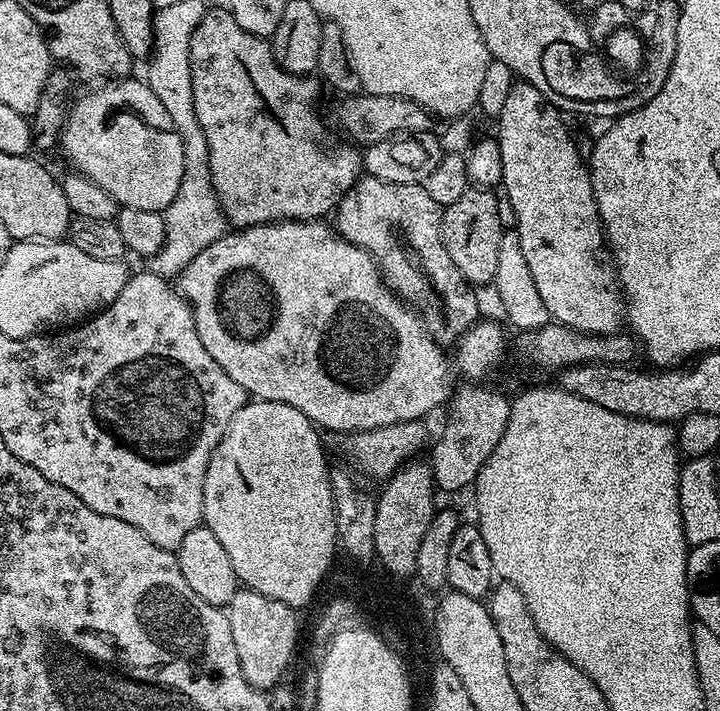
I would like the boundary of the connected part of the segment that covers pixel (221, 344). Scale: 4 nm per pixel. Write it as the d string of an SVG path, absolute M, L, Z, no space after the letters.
M323 219L318 220L282 220L274 224L255 224L253 228L241 228L239 230L225 231L224 236L218 238L212 245L206 246L189 264L180 272L178 276L179 291L182 293L188 305L192 307L192 317L194 318L194 326L198 330L198 338L202 342L202 346L206 346L206 351L210 353L210 358L214 358L214 362L218 362L218 366L222 366L222 370L226 370L226 374L230 374L230 378L234 378L234 382L238 382L238 386L242 386L249 397L257 400L269 400L270 402L282 402L286 406L294 406L294 410L302 410L302 414L306 414L306 418L310 418L317 429L328 432L348 432L347 434L355 434L365 432L366 430L374 430L375 428L385 428L391 424L401 424L407 420L423 421L424 416L428 416L436 407L447 405L454 391L454 383L452 384L452 368L448 365L448 360L444 357L445 349L433 340L432 336L424 328L424 322L419 315L405 301L401 300L391 288L384 282L383 276L380 274L380 265L366 251L365 248L354 246L346 238L342 238L339 232L331 223L325 222Z

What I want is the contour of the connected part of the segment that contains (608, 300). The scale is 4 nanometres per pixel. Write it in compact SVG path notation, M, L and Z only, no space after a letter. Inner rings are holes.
M523 82L513 83L498 118L500 129L494 132L502 154L502 192L513 207L516 215L514 234L522 246L526 266L530 266L530 278L534 278L542 302L546 302L549 317L557 324L588 335L619 333L626 320L626 301L618 269L606 247L592 176L563 119L560 109L548 101L542 90Z

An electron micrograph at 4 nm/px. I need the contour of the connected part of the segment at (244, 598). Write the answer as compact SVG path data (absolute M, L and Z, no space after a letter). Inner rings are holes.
M245 587L236 591L226 611L234 634L234 650L238 650L238 662L246 682L261 690L275 688L285 679L284 671L296 652L297 613L290 606Z

